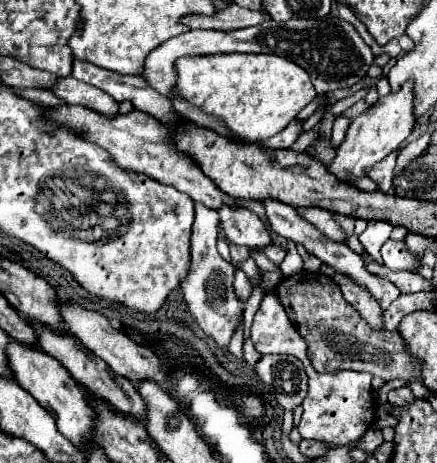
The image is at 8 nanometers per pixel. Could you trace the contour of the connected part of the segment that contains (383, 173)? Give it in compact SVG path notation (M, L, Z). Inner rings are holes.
M395 149L393 153L389 153L381 163L377 163L371 171L369 177L379 185L381 191L389 193L389 189L393 187L393 167L395 167L395 159L399 155L399 149Z

